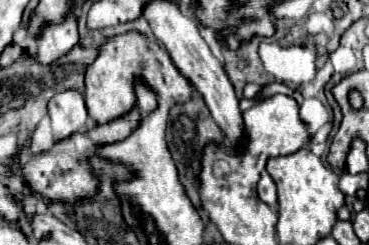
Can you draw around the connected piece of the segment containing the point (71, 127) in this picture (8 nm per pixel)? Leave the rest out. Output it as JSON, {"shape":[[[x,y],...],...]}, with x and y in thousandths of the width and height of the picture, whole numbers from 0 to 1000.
{"shape":[[[209,367],[160,376],[133,408],[127,441],[149,571],[171,571],[176,555],[236,531],[236,441],[220,376]]]}

